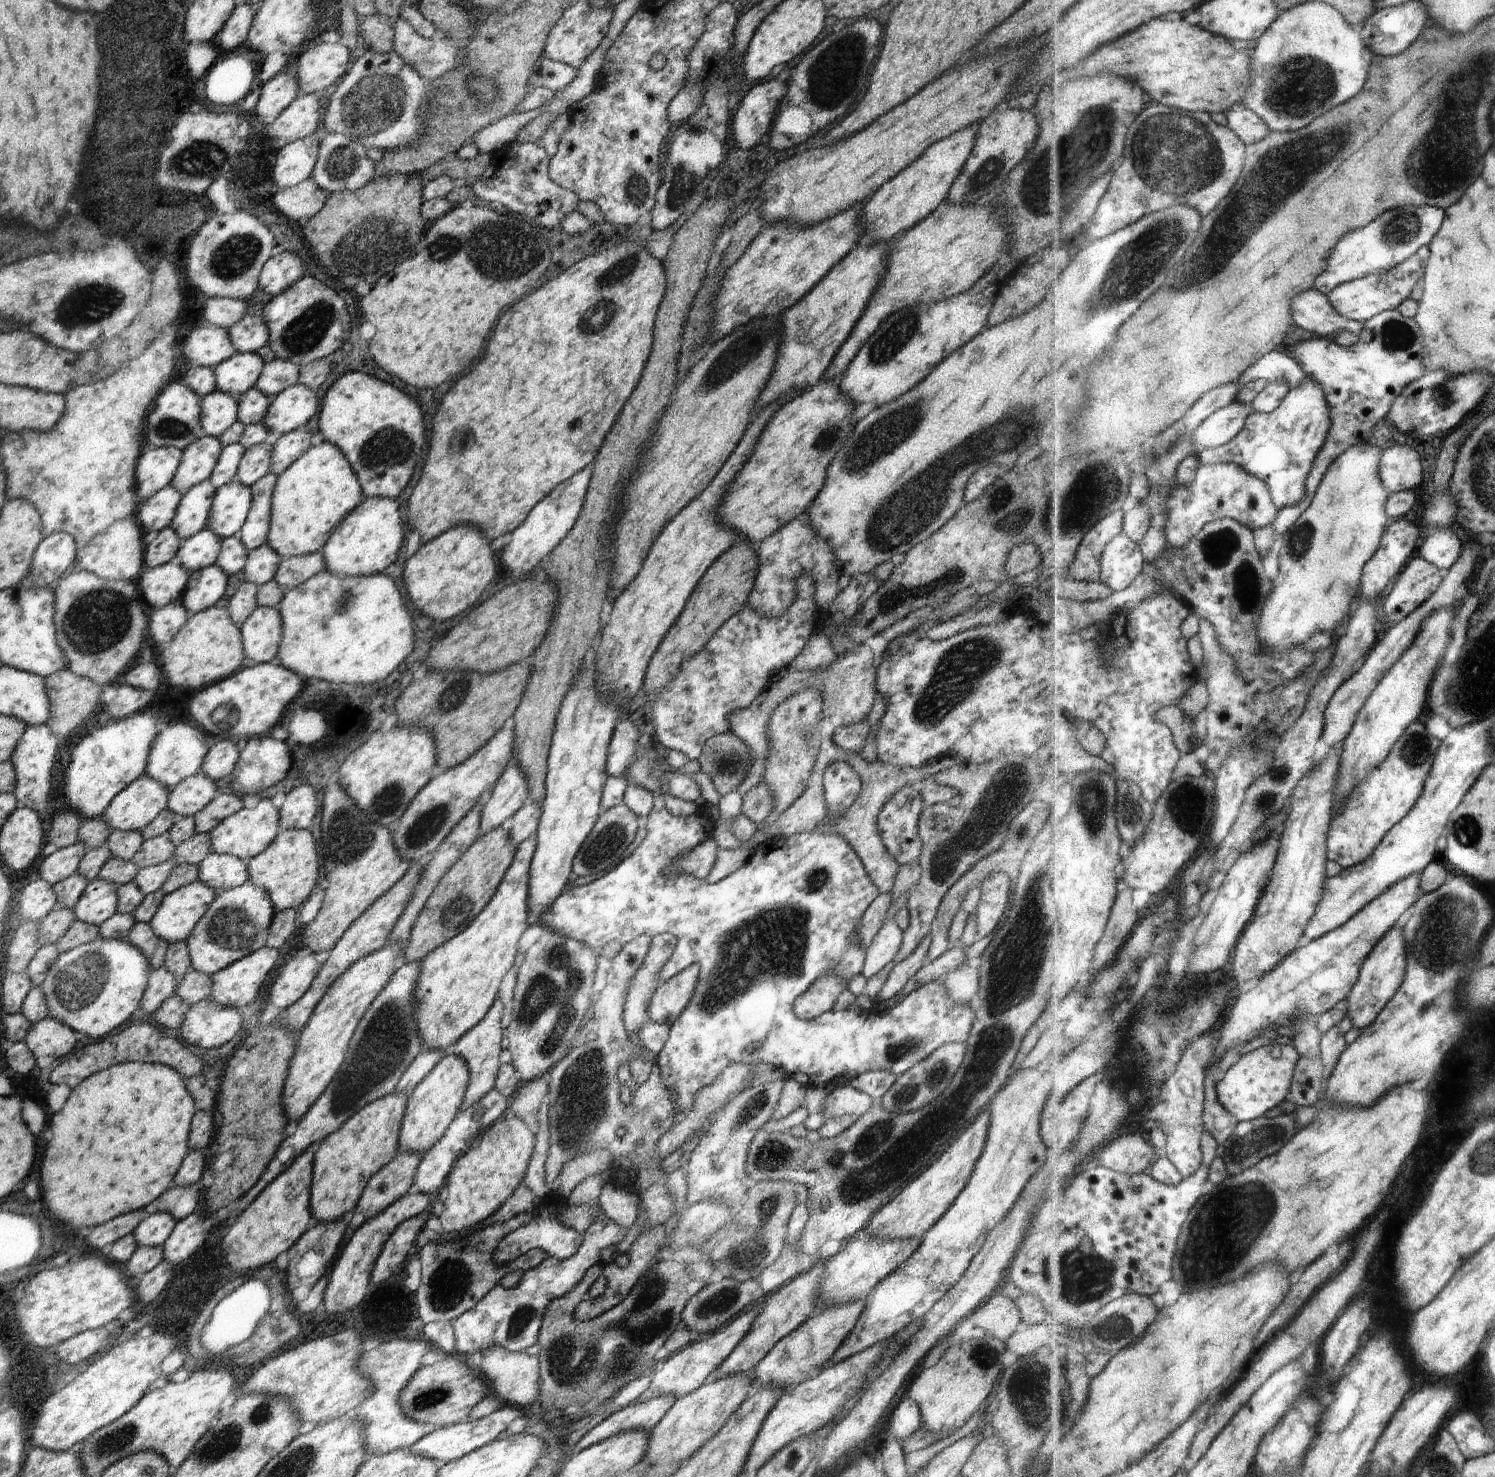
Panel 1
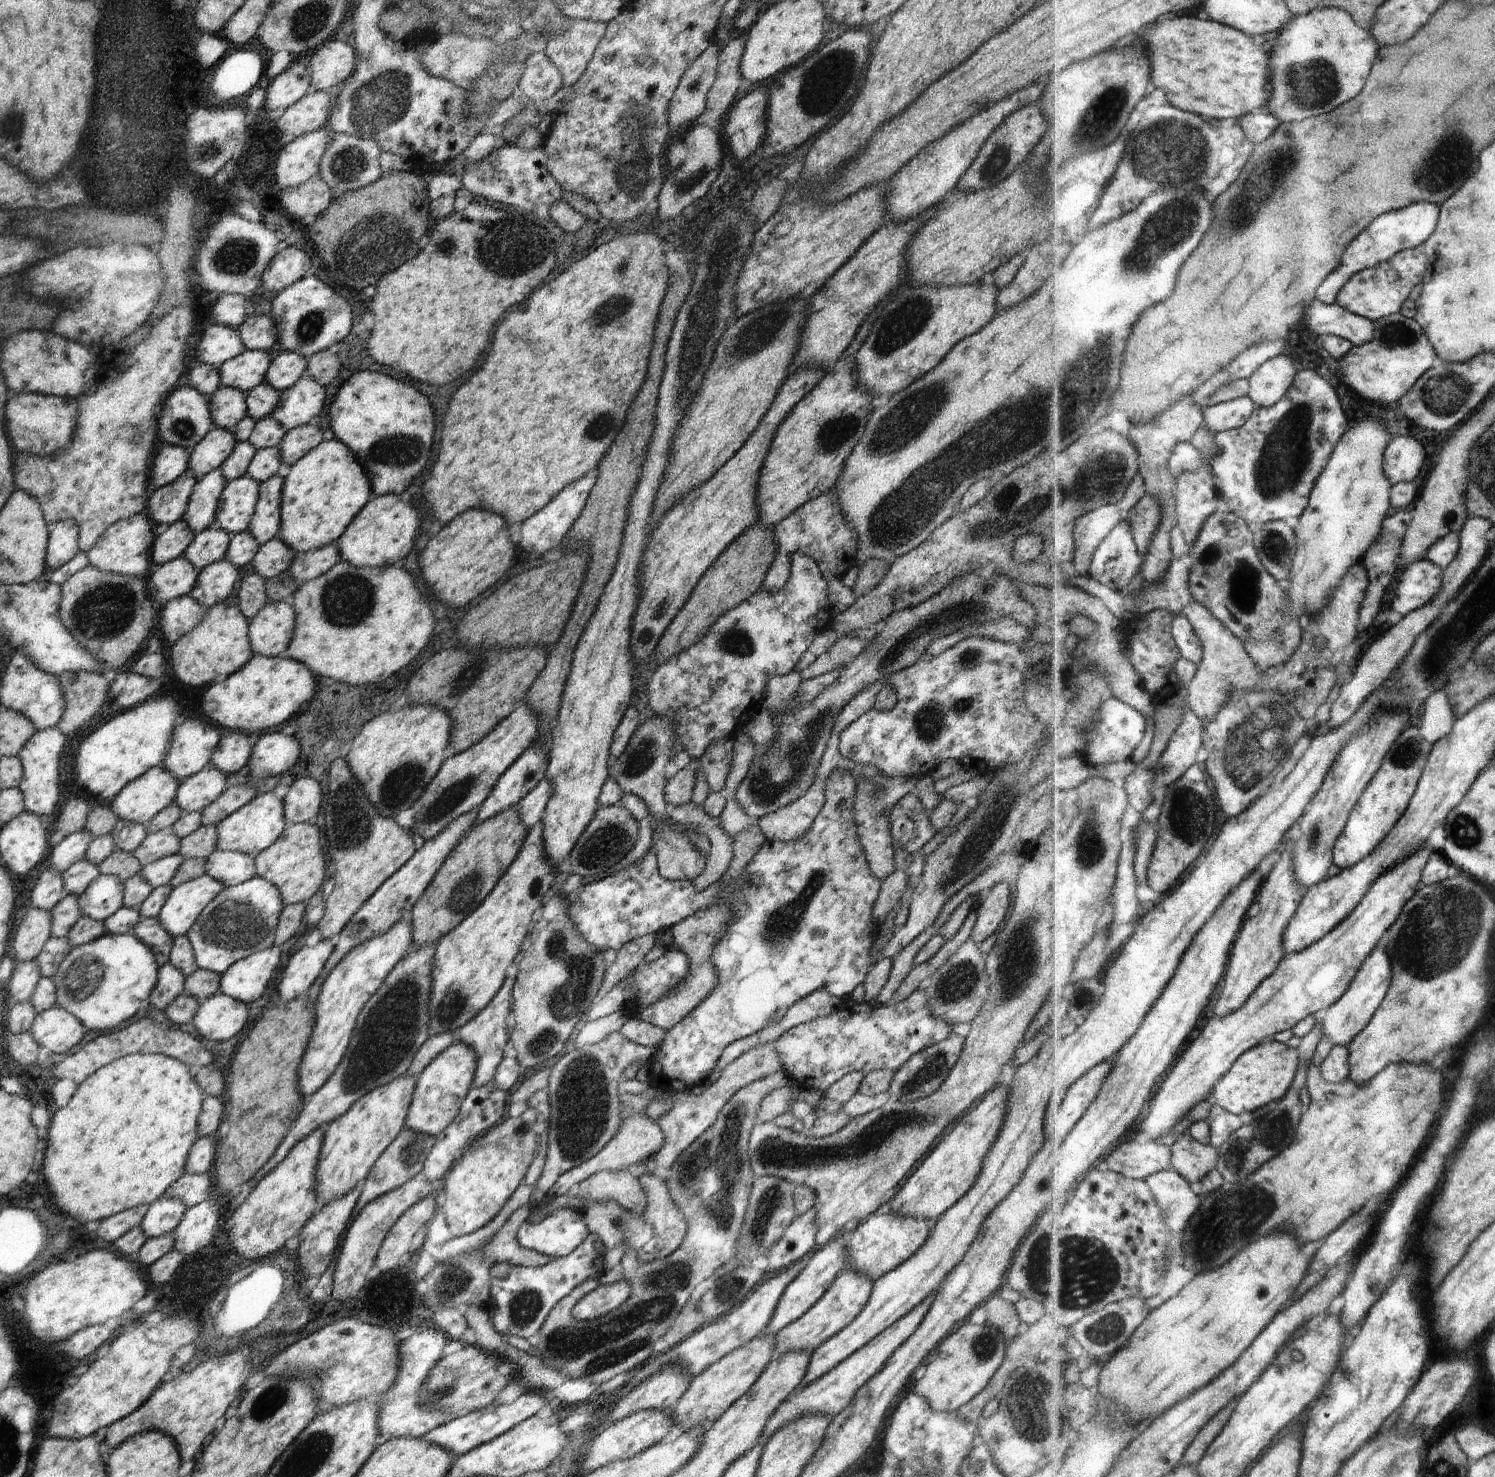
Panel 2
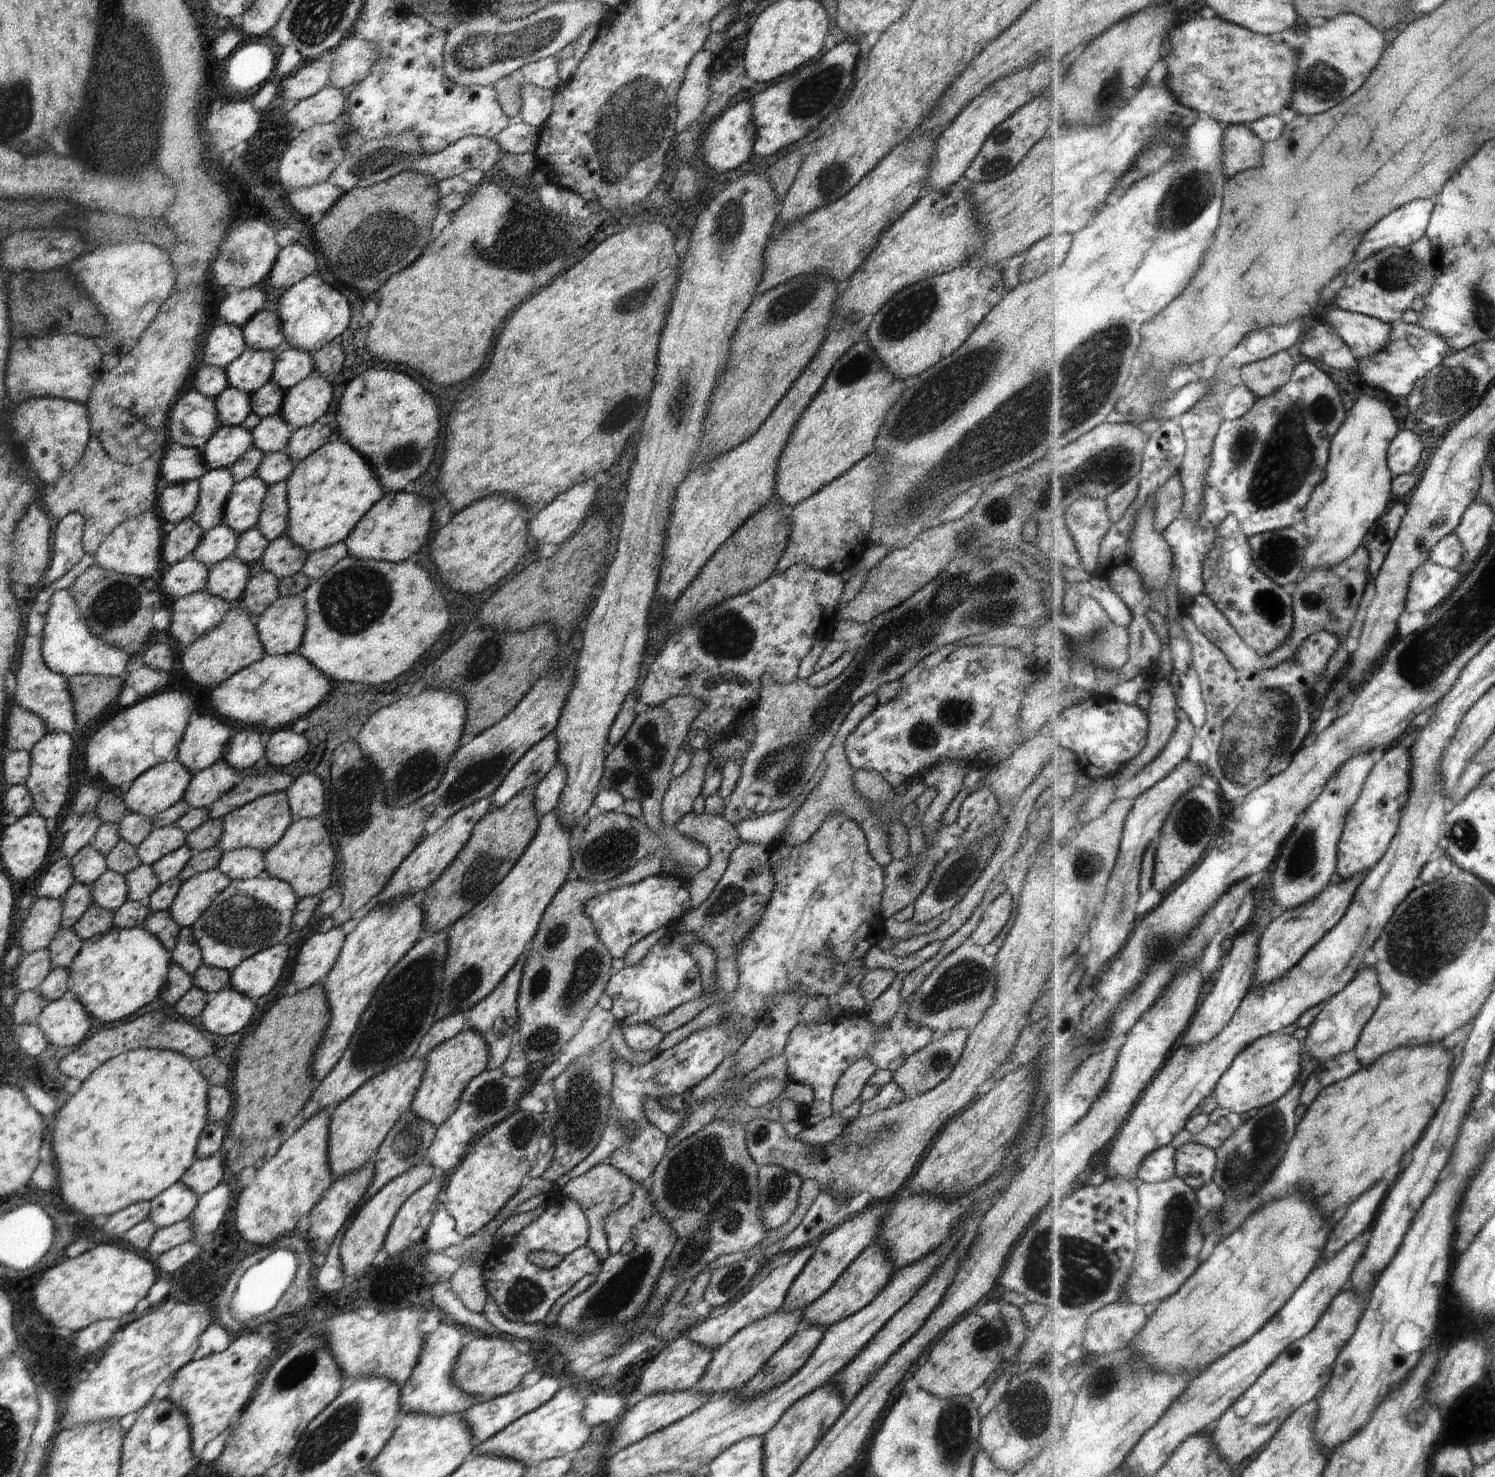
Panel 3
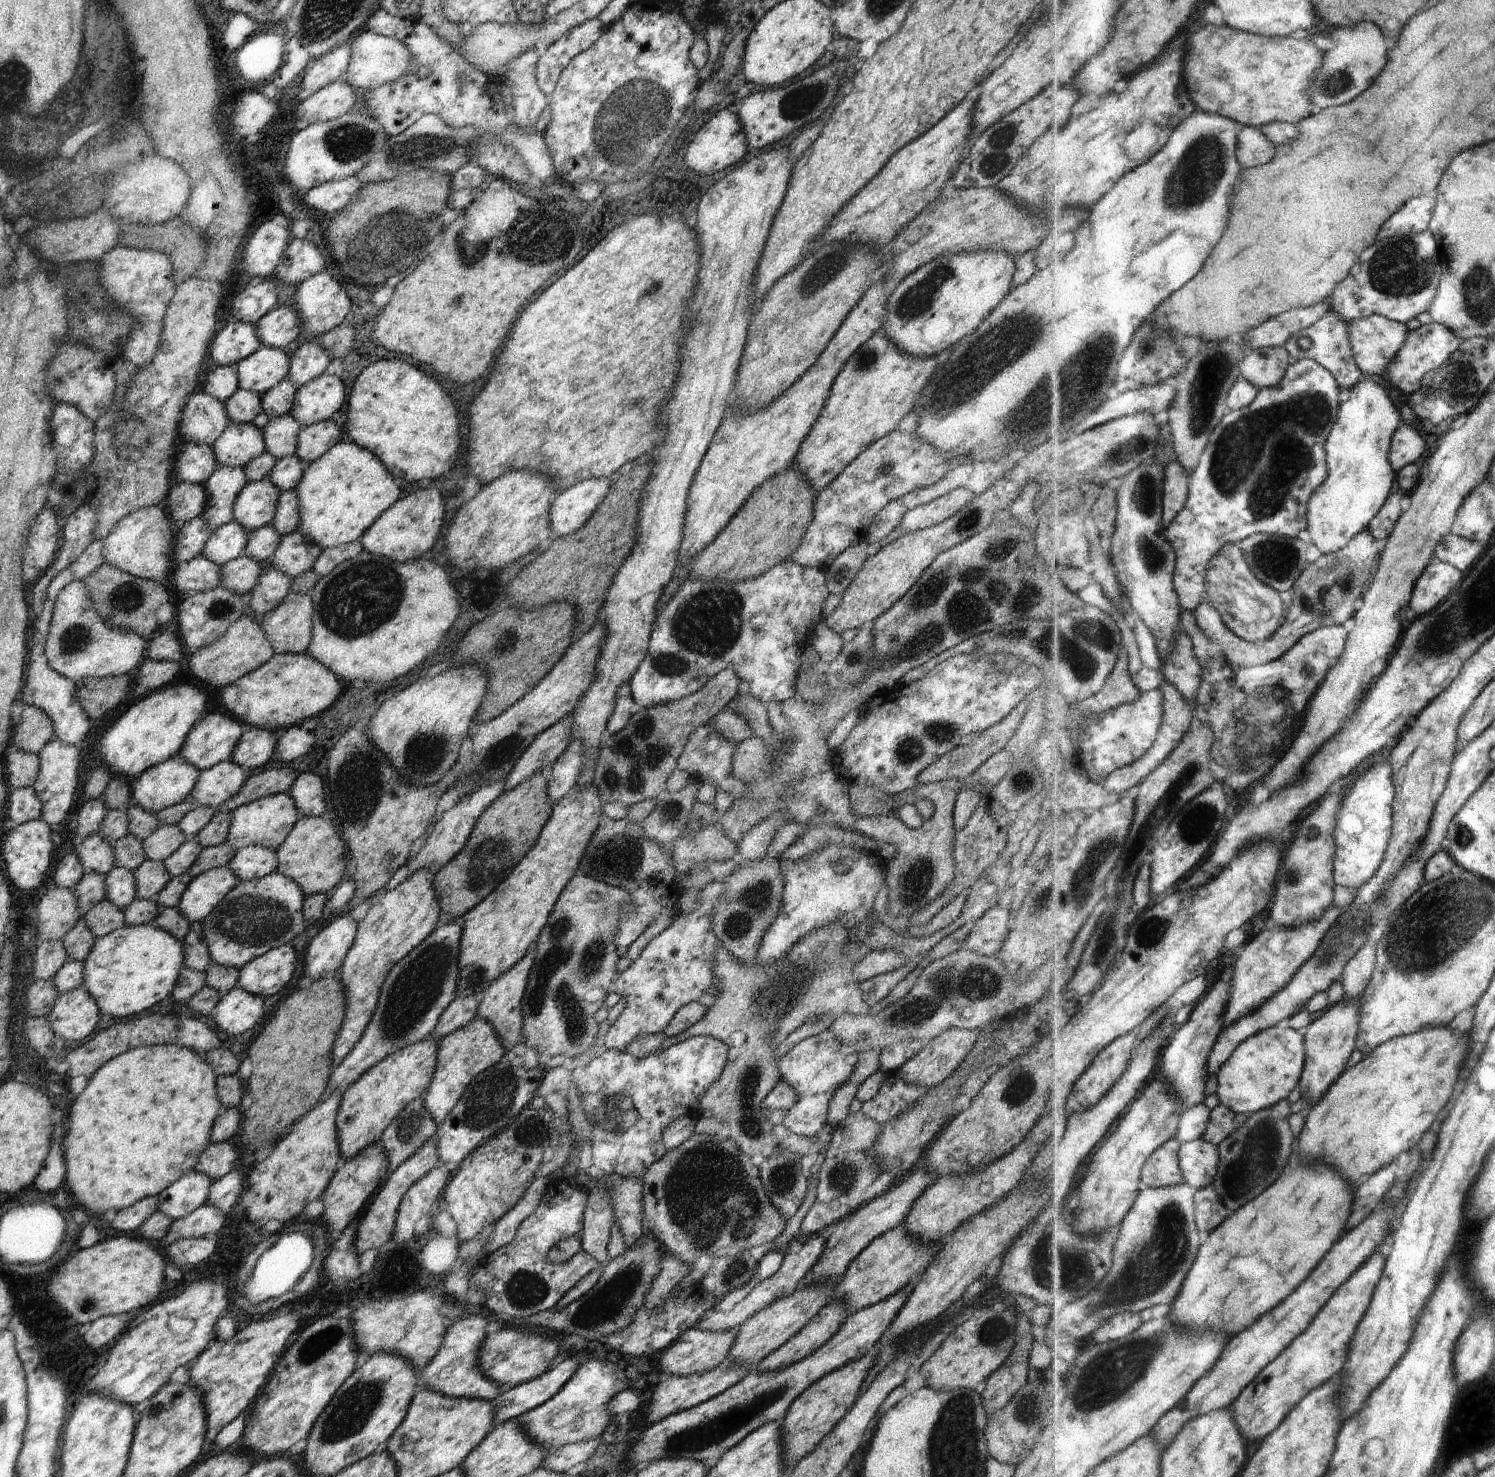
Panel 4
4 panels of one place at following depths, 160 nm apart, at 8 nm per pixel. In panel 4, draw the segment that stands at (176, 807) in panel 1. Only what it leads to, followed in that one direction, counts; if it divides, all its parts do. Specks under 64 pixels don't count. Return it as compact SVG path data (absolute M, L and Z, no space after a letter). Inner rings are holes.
M222 761L212 768L200 771L198 780L190 794L198 806L219 807L234 796L246 780L246 774L235 762Z

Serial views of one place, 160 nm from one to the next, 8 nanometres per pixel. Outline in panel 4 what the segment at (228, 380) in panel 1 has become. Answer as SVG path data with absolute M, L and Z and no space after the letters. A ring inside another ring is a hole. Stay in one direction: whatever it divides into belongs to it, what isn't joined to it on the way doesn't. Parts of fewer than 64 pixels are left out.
M263 345L235 365L239 388L263 394L287 378L289 358L283 349Z

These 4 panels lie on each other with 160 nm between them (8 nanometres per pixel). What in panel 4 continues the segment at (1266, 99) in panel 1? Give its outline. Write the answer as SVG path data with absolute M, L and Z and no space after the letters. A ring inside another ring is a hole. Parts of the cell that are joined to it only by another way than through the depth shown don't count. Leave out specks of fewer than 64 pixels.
M1360 22L1354 28L1336 28L1330 36L1336 38L1336 46L1324 51L1323 67L1311 86L1311 99L1320 108L1348 104L1356 100L1376 82L1376 78L1386 70L1390 62L1386 36L1382 28L1374 22Z

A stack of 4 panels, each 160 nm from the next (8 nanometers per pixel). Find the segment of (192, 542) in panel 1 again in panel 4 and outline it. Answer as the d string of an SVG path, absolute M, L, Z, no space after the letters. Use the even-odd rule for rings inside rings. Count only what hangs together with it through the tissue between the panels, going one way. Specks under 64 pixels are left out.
M232 521L212 531L201 555L221 567L229 560L244 556L247 540L248 531L236 521Z

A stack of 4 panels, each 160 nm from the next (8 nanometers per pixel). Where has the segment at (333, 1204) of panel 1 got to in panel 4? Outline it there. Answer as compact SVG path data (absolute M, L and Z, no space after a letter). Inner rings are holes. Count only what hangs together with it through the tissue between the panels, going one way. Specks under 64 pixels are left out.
M429 1035L419 1043L388 1055L367 1070L344 1092L336 1115L339 1151L343 1161L354 1158L367 1146L380 1140L384 1129L407 1104L421 1098L437 1067L438 1040Z

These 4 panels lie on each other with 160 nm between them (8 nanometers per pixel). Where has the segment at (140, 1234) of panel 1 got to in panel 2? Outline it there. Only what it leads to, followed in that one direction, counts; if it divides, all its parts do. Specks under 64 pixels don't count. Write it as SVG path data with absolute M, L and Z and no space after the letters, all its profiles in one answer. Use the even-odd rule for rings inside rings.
M160 1198L149 1206L139 1227L148 1239L170 1234L180 1224L186 1209L178 1199Z

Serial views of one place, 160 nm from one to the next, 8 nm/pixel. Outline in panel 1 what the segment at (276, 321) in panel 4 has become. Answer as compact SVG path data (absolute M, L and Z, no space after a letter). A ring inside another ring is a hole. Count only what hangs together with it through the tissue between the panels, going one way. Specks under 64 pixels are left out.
M244 315L227 329L231 343L238 353L256 353L269 341L268 327L261 317Z

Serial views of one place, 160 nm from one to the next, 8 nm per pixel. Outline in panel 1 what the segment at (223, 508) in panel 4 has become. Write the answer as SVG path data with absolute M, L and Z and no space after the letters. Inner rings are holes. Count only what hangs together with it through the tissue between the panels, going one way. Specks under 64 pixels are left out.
M205 480L182 495L175 517L169 524L182 541L207 528L215 490L210 480Z

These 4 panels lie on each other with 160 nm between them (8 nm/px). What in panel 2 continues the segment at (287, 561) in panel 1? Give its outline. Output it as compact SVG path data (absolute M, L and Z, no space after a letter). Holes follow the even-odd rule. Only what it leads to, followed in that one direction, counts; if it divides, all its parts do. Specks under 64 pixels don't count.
M328 544L320 549L297 553L289 572L299 582L306 583L326 574L340 560L337 544Z

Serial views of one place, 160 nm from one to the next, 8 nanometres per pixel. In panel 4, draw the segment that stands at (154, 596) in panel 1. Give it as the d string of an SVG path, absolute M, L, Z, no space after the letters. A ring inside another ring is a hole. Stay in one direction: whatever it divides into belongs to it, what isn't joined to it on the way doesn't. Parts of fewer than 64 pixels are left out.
M201 554L195 556L192 560L177 563L176 568L173 572L173 584L178 588L178 590L182 590L182 592L188 592L188 590L192 590L192 592L199 593L202 591L212 590L216 588L218 585L221 585L220 580L220 567L214 562L210 562L210 560L205 559Z

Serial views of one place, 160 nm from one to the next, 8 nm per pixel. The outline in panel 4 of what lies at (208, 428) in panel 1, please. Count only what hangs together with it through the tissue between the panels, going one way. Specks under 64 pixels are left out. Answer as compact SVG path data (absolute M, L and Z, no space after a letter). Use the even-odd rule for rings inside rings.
M238 389L224 402L231 423L252 423L262 413L261 394L246 389Z

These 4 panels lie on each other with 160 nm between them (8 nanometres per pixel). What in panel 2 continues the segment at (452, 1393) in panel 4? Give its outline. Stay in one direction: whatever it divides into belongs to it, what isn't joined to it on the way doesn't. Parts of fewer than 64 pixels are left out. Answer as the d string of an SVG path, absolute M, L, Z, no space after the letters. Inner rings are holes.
M426 1330L414 1334L401 1341L398 1346L398 1364L396 1364L396 1380L392 1380L392 1388L379 1396L380 1398L380 1431L385 1437L426 1436L428 1432L450 1421L450 1414L444 1410L422 1408L418 1402L418 1390L426 1374L440 1361L443 1348L448 1344L446 1334L442 1330Z

